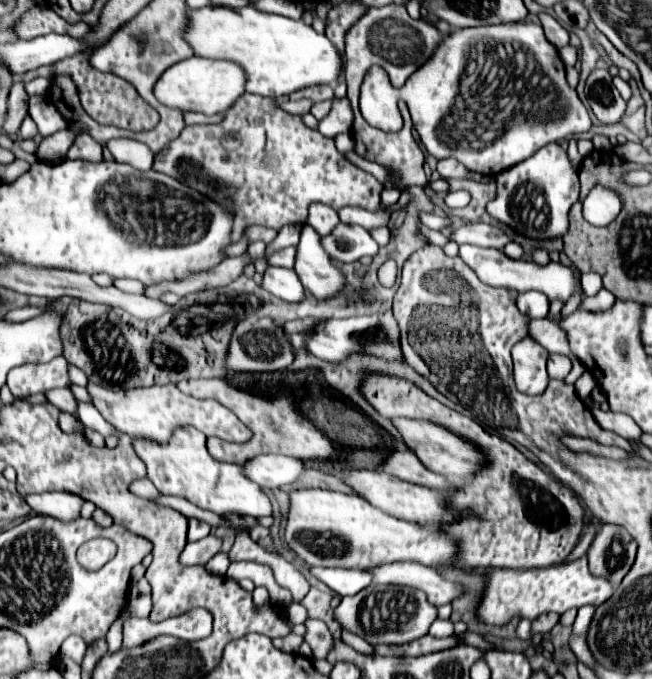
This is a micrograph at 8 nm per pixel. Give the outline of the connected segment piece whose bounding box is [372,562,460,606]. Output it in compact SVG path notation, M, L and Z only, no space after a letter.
M418 562L384 564L378 568L372 568L372 574L376 584L396 584L396 586L400 584L400 586L422 590L434 606L448 604L460 594L458 584L440 578L440 574L434 568L422 566Z

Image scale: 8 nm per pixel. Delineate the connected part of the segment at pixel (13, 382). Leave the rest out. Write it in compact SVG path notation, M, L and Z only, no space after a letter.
M62 356L44 364L24 364L24 366L12 368L6 384L14 394L14 398L26 398L52 388L72 386L68 378L68 362Z

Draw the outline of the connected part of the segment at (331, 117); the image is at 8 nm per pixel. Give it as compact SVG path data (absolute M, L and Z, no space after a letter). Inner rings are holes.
M346 98L334 100L330 114L318 122L316 130L328 138L328 126L352 126L352 108Z

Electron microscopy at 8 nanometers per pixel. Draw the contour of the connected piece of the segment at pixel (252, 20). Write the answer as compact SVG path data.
M208 6L190 12L190 30L184 36L196 56L224 58L238 62L246 74L246 90L252 94L278 98L310 86L336 86L346 72L346 58L338 48L318 34L304 20L292 20L278 14L266 14L252 6L230 10L224 6Z

